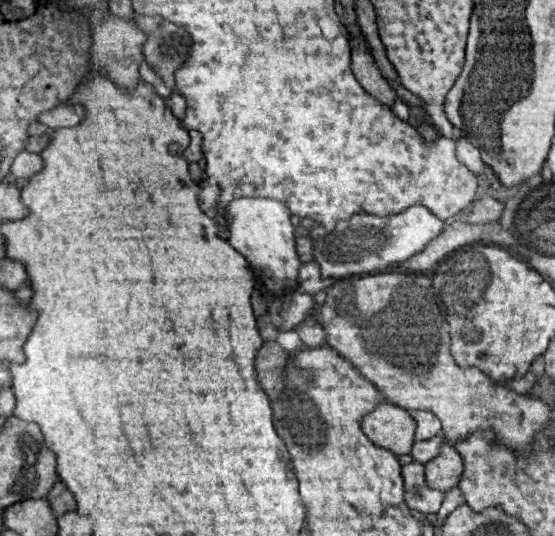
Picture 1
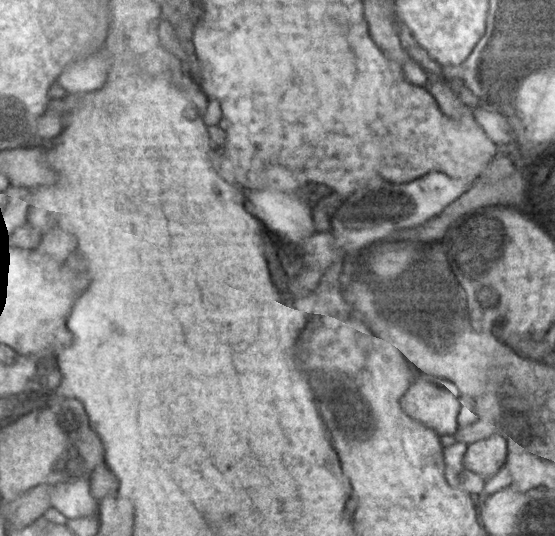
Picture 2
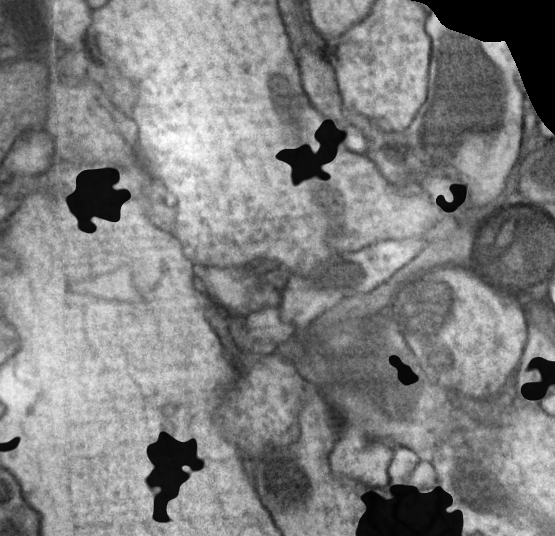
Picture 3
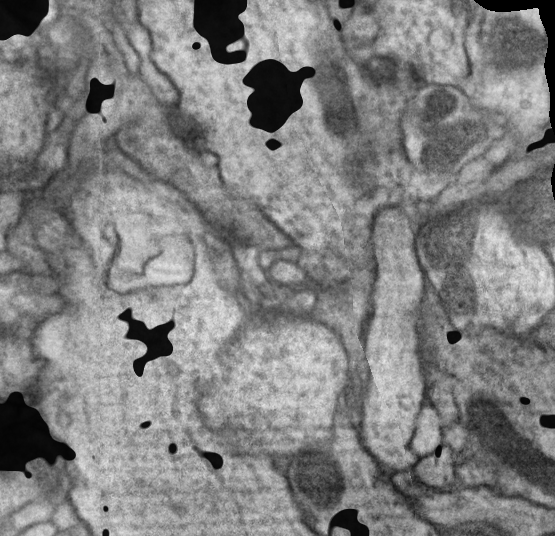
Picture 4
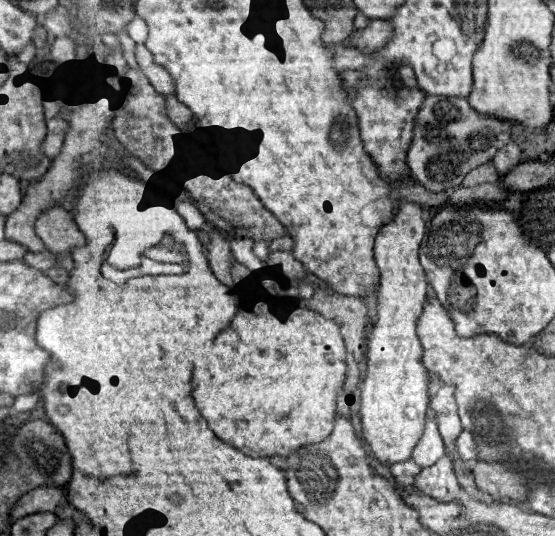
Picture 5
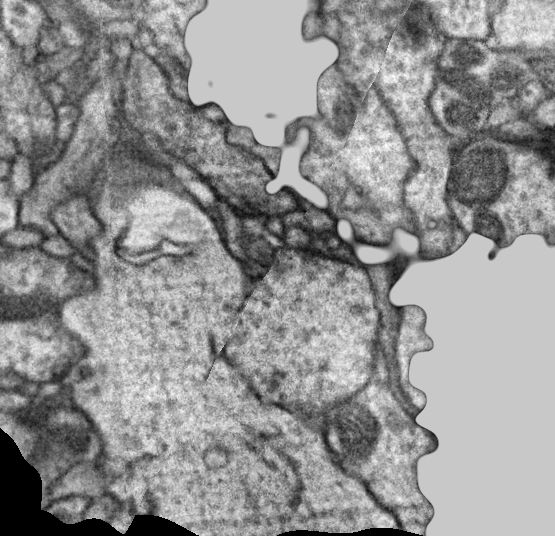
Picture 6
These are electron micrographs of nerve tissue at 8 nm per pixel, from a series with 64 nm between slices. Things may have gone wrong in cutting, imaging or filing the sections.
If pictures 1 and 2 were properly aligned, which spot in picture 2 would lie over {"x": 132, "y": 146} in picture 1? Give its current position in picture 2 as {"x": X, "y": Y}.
{"x": 150, "y": 110}

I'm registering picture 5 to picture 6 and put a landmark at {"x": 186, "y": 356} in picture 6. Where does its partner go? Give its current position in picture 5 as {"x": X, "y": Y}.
{"x": 164, "y": 376}

